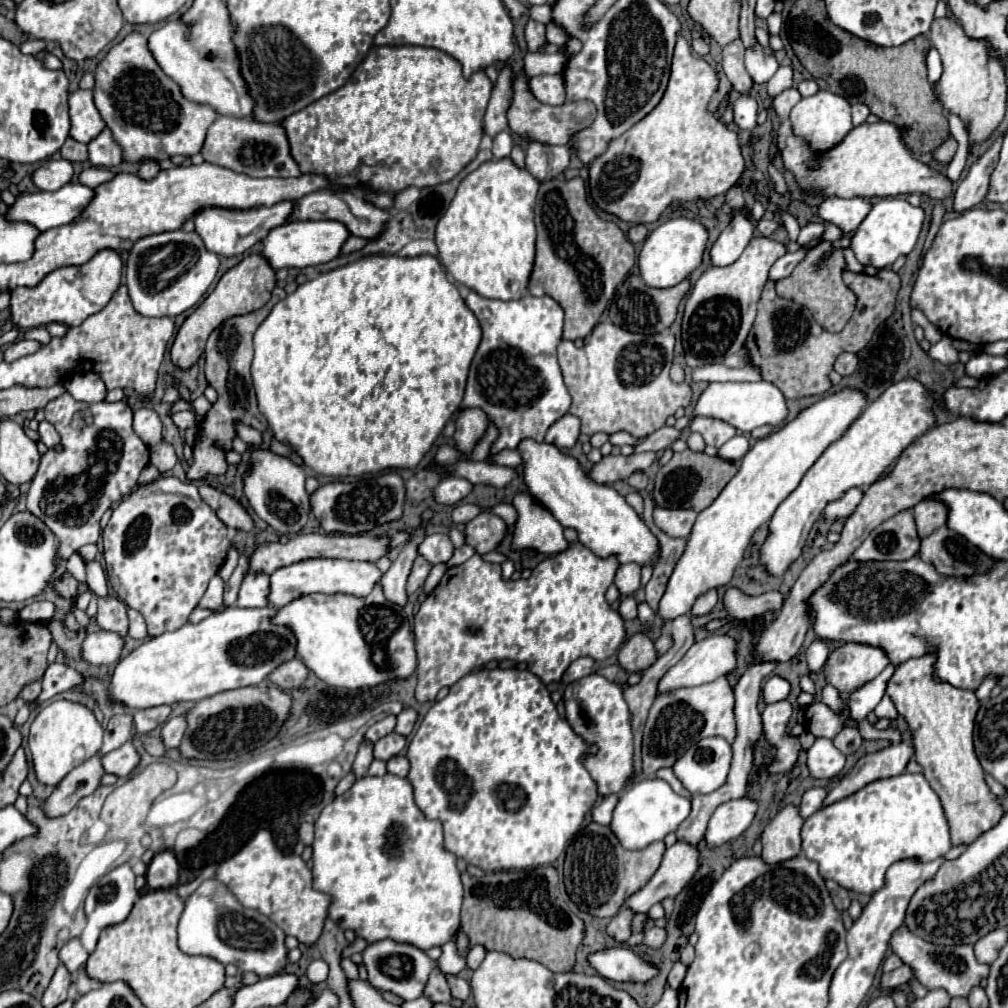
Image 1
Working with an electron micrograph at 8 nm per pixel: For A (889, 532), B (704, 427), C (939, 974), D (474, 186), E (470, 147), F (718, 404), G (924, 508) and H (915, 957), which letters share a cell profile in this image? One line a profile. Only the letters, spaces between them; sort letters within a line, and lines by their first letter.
A
B
C H
D
E
F
G

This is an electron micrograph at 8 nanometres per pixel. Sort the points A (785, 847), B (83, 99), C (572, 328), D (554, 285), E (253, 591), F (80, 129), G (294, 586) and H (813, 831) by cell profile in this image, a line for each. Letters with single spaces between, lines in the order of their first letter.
A
B F
C D
E
G
H

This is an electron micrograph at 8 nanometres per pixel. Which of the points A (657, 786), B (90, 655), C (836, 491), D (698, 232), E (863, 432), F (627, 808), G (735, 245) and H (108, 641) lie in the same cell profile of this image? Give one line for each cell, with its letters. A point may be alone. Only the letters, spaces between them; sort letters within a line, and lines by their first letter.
A F
B H
C E
D
G

